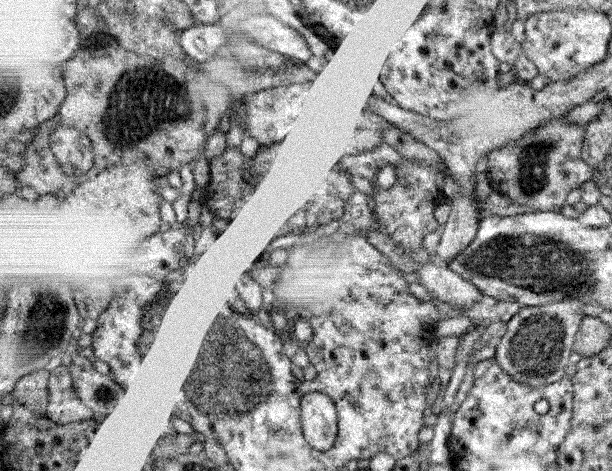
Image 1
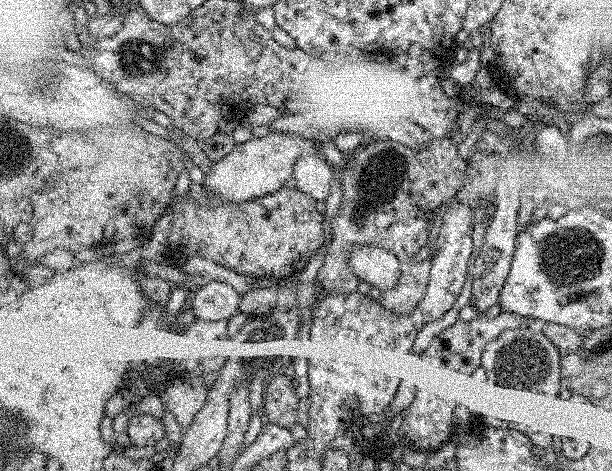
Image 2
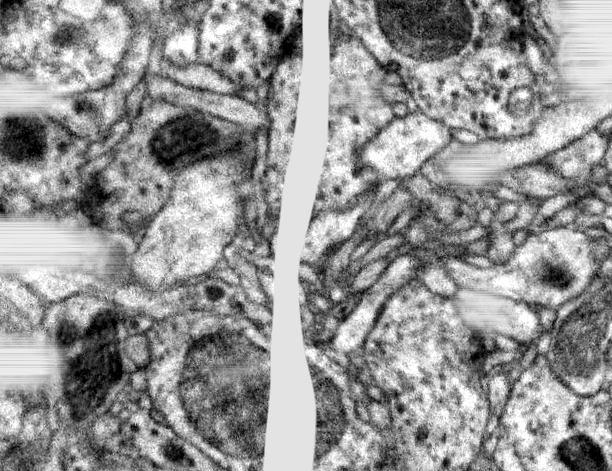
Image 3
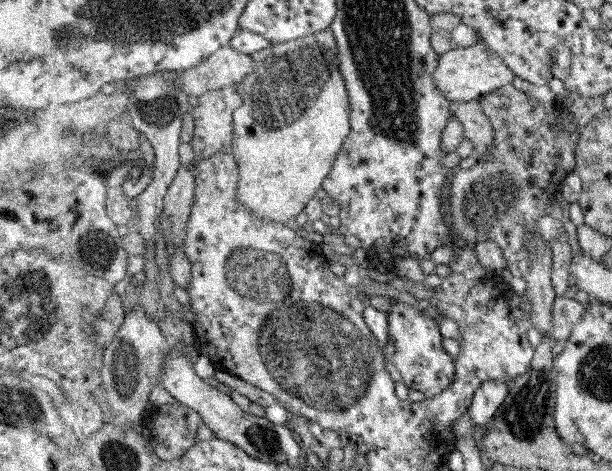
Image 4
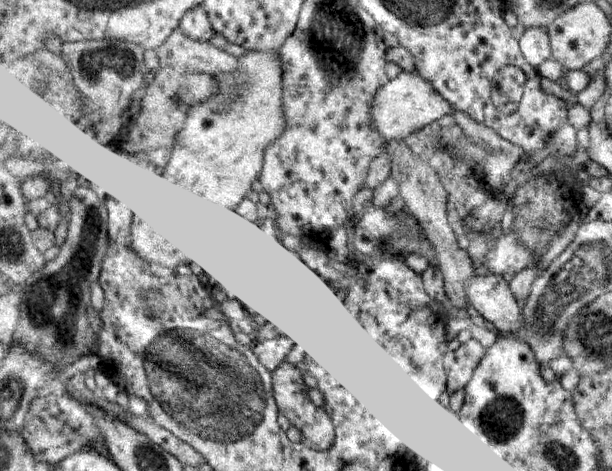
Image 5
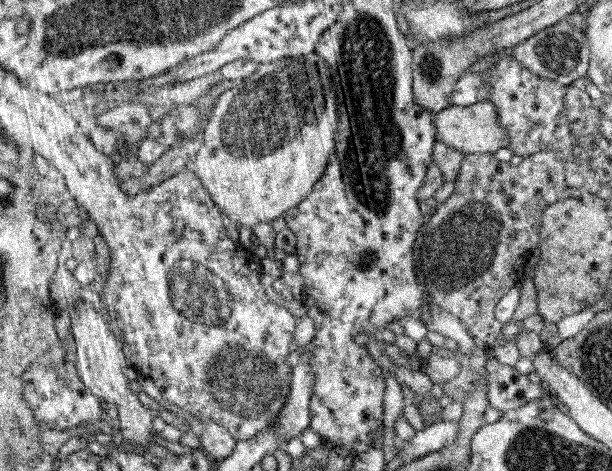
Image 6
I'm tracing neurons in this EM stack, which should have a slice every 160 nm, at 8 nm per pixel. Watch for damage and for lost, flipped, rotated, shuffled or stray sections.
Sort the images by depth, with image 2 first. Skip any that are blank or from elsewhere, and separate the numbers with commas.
2, 1, 3, 5, 4, 6

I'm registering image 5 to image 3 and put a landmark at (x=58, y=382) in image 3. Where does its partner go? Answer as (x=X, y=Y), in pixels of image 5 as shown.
(x=28, y=356)

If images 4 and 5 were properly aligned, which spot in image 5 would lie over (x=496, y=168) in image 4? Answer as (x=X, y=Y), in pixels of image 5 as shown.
(x=430, y=201)

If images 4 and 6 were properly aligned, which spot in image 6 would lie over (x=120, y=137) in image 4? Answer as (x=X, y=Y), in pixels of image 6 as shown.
(x=92, y=137)

